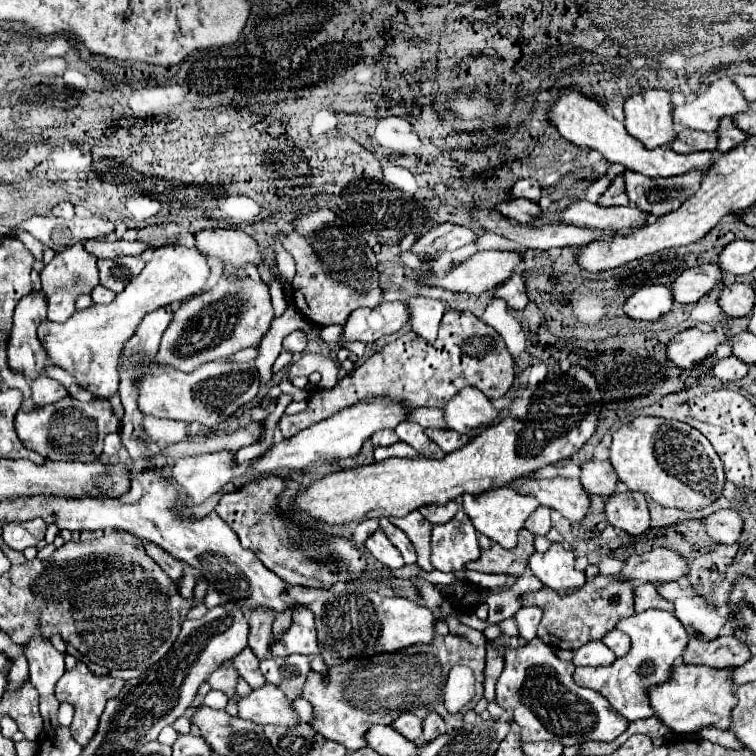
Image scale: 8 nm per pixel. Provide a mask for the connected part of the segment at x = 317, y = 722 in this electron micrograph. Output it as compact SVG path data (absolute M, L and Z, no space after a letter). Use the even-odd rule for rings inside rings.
M435 635L435 643L417 643L415 647L405 647L403 651L373 655L369 657L369 667L345 665L329 667L327 675L311 673L303 687L303 699L313 705L311 727L325 739L345 745L349 751L365 747L363 735L377 723L391 725L401 713L413 711L423 717L425 713L439 713L451 729L463 725L463 715L472 710L484 695L484 669L486 649L473 647L465 637L459 635ZM465 665L475 673L475 697L459 713L449 713L445 709L445 683L451 667Z

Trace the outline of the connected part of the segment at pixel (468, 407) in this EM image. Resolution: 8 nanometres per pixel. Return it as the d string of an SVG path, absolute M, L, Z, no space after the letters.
M463 387L463 391L455 393L447 405L443 405L447 427L459 433L469 433L479 425L491 425L495 423L495 417L497 409L475 387Z

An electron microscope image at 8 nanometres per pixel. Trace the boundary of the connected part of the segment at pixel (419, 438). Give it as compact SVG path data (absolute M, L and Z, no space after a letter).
M403 421L395 427L395 433L401 441L405 441L407 445L411 445L421 457L431 457L431 459L443 459L445 453L425 435L425 431L409 421Z

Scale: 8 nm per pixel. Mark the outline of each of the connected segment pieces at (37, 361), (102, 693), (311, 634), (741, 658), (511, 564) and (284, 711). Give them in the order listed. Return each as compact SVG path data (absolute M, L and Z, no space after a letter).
M33 291L23 297L13 315L13 331L7 345L7 361L13 371L25 373L29 379L37 379L47 365L47 353L37 339L37 327L47 319L47 295Z
M77 663L71 671L65 671L65 675L57 681L57 687L55 687L57 701L71 703L75 707L75 717L73 717L73 723L69 729L71 729L73 739L81 747L85 747L95 737L95 731L99 727L99 719L101 719L103 707L107 705L107 699L113 699L121 689L123 689L123 679L113 679L109 675L99 677L83 663Z
M295 607L291 629L273 643L271 653L273 655L291 655L291 653L317 655L319 653L313 613L309 609Z
M723 635L719 639L713 639L711 643L691 637L689 645L683 653L685 663L709 665L715 669L725 669L727 663L741 663L743 665L751 657L753 657L751 649L733 635L729 635L729 637Z
M527 529L519 531L519 543L513 549L499 547L499 543L493 543L489 549L481 551L481 557L477 561L467 563L465 569L483 571L483 573L507 573L507 575L521 575L527 569L527 559L535 553L533 549L533 533Z
M267 683L259 689L253 689L245 697L233 697L239 709L241 719L249 719L259 725L297 725L295 713L289 707L289 699L283 695L281 689Z

